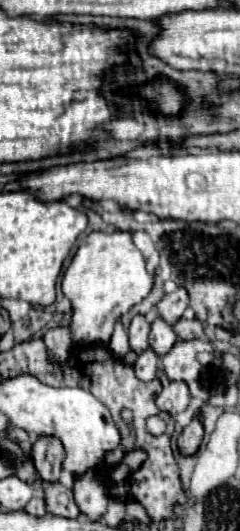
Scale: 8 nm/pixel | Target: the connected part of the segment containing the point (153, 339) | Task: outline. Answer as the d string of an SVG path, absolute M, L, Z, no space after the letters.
M156 318L156 322L152 324L152 330L150 330L150 348L158 354L158 356L164 356L172 350L172 346L178 342L178 336L174 334L172 326L166 324L164 320Z

